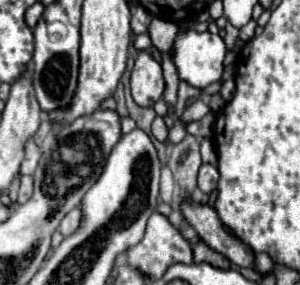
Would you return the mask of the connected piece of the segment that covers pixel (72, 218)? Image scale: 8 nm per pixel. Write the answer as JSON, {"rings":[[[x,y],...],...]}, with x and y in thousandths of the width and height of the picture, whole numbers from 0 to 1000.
{"rings":[[[250,730],[210,765],[210,779],[197,793],[197,814],[210,828],[237,828],[237,821],[250,821],[250,807],[263,807],[263,779],[270,779],[270,737]]]}

